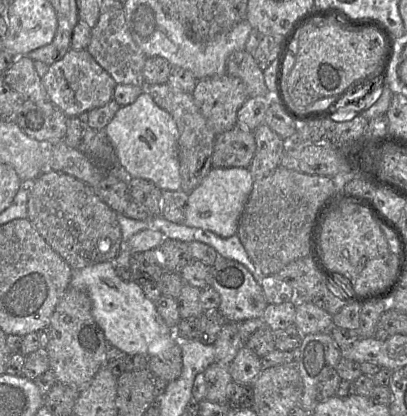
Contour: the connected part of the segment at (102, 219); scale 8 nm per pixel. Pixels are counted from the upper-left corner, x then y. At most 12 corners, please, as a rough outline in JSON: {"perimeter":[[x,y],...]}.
{"perimeter":[[46,169],[28,219],[75,271],[120,253],[118,213]]}

